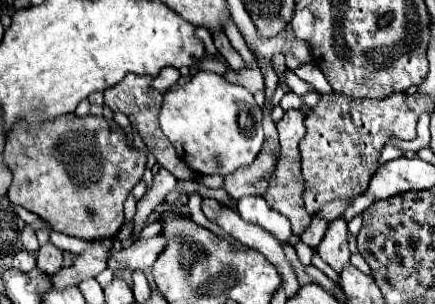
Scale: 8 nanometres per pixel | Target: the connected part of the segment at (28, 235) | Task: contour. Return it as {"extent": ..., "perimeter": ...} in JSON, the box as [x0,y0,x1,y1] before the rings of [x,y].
{"extent":[21,226,39,252],"perimeter":[[[25,226],[25,228],[23,228],[23,232],[21,232],[21,240],[23,240],[25,250],[29,250],[29,252],[37,252],[37,248],[39,248],[39,240],[37,240],[37,234],[35,234],[35,230],[33,230],[31,226]]]}

